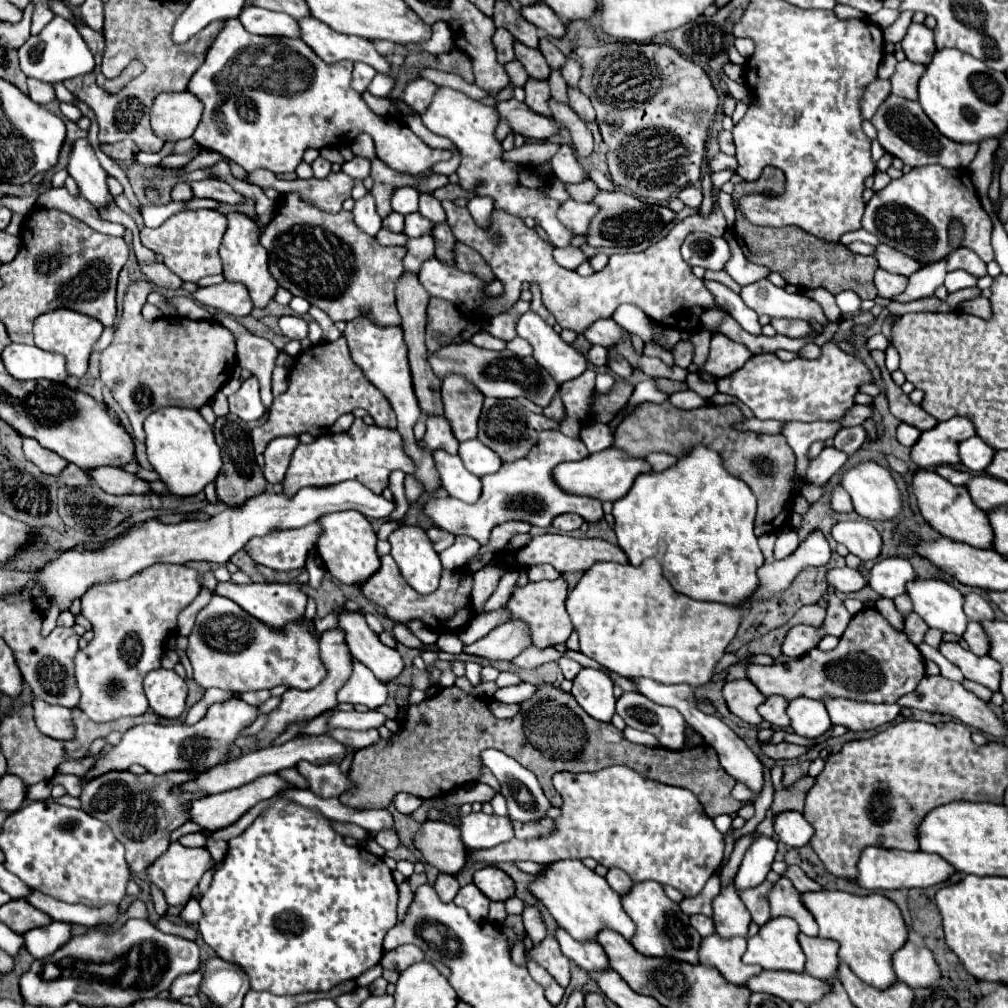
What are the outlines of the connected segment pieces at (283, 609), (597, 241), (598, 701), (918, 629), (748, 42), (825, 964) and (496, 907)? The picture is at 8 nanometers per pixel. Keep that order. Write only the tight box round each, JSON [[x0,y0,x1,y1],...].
[[215,582,307,628],[587,192,675,248],[571,668,615,722],[905,612,929,646],[735,38,755,58],[799,934,839,980],[489,902,507,924]]

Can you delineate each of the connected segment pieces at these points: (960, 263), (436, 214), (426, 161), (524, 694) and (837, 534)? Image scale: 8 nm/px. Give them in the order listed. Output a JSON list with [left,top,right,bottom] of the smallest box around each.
[[949,248,987,278],[419,192,445,224],[187,18,449,176],[495,684,537,702],[831,522,881,562]]

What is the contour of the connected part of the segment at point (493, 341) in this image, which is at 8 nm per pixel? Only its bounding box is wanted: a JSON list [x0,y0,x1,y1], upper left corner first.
[471,330,507,350]

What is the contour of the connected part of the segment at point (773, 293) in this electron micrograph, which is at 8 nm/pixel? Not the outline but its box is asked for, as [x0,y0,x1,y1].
[741,280,827,326]

